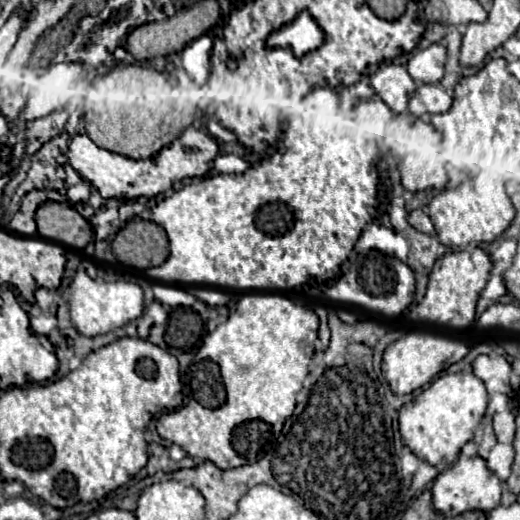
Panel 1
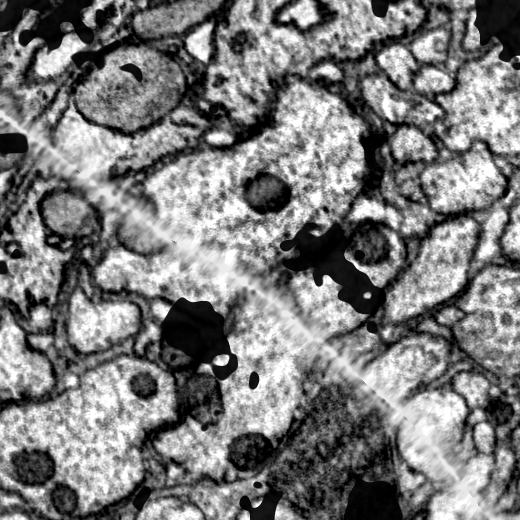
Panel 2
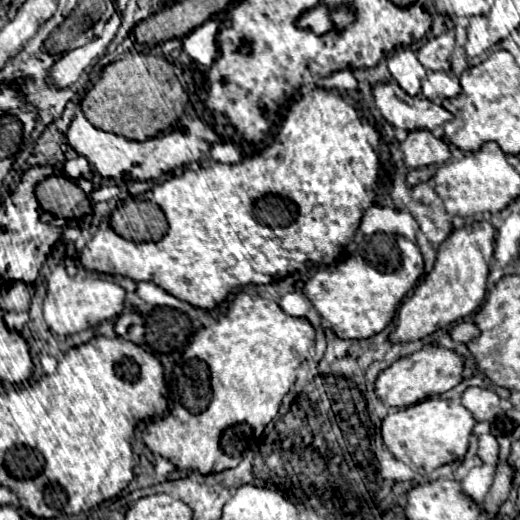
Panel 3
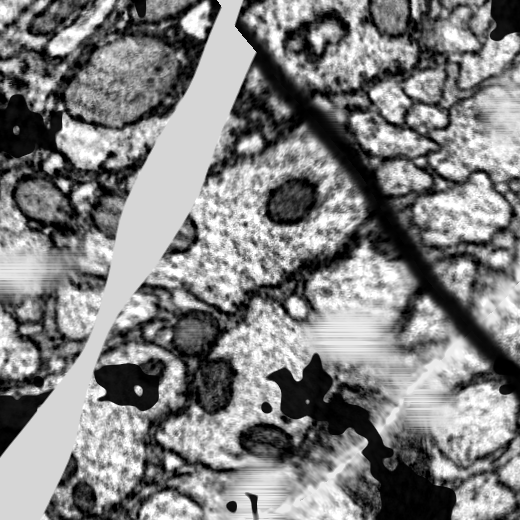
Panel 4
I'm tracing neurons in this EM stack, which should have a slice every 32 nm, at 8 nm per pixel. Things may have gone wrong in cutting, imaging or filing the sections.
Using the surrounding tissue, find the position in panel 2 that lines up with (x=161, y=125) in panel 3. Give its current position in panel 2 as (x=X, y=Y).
(x=157, y=114)

